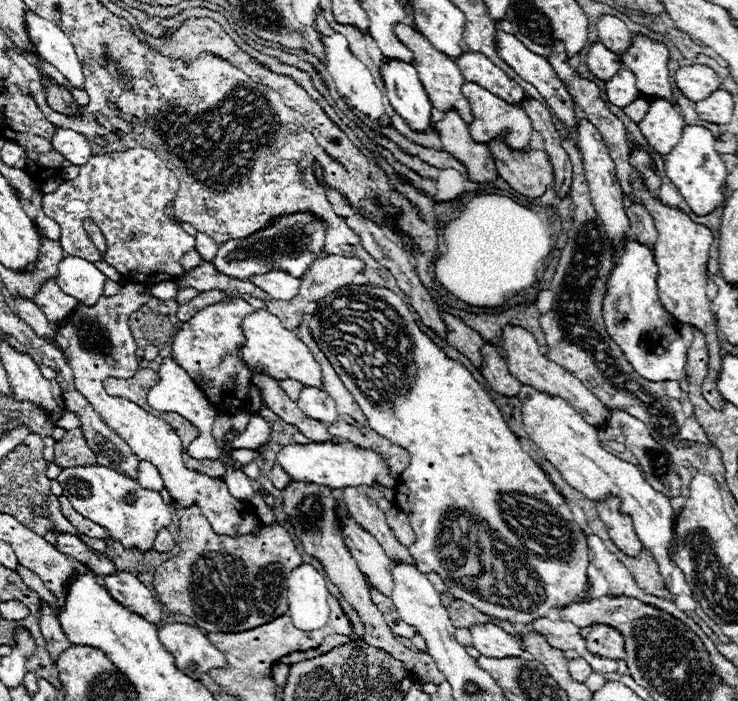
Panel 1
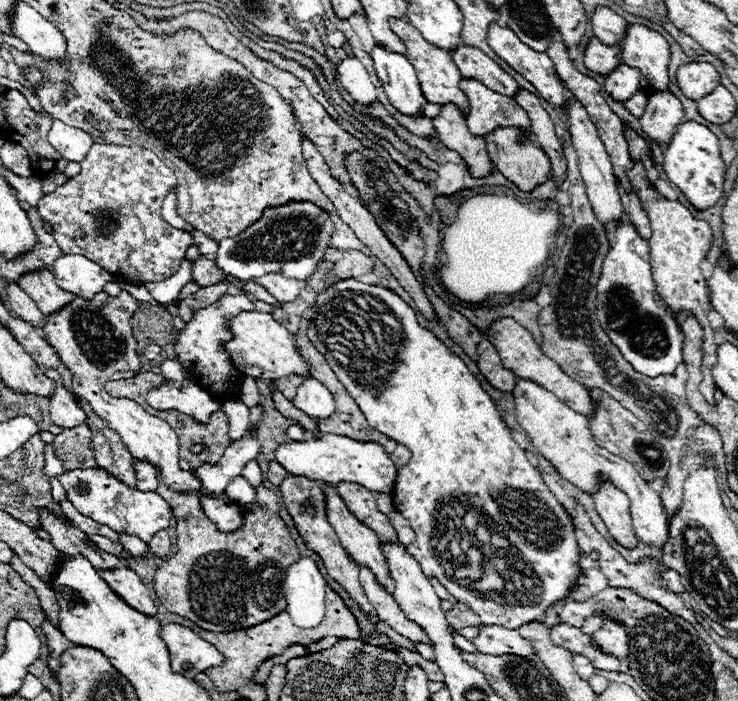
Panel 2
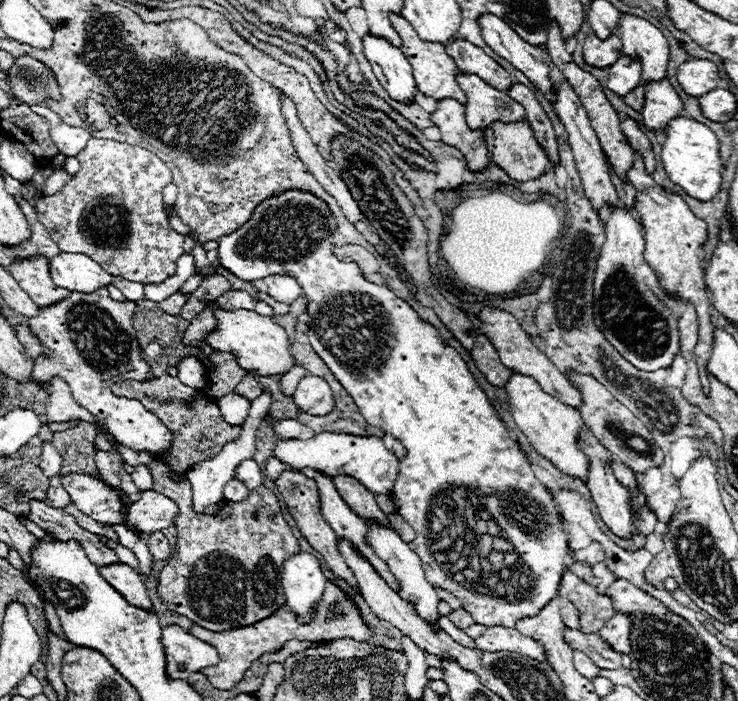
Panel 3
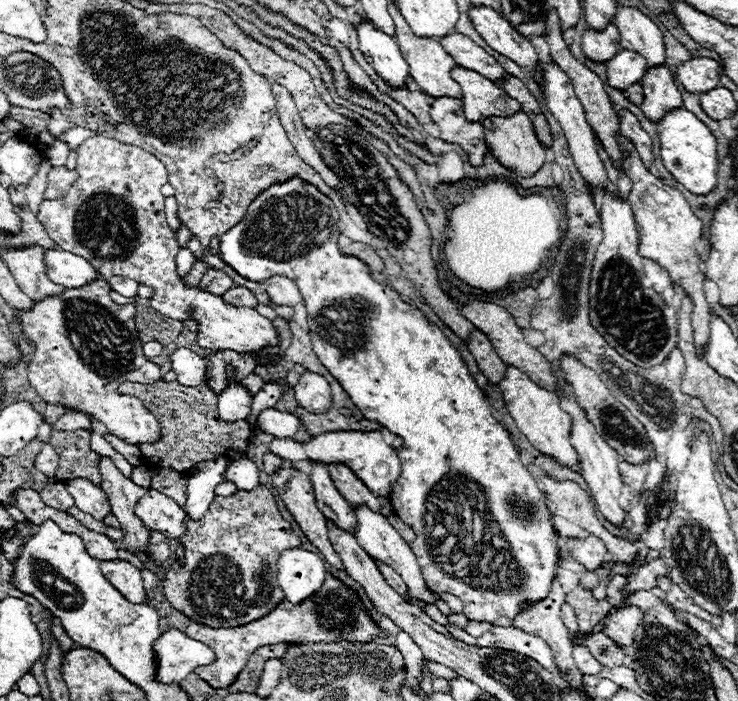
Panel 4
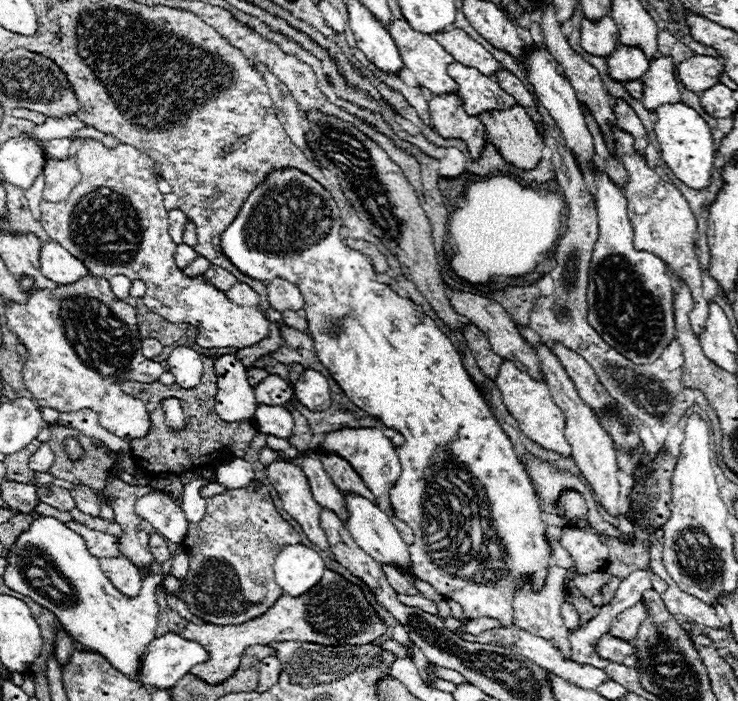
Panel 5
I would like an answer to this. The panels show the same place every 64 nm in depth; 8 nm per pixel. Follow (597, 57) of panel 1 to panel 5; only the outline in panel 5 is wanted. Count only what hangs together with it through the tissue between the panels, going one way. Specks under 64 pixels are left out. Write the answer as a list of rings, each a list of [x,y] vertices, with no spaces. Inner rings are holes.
[[[610,16],[600,18],[598,22],[592,22],[588,18],[582,18],[580,24],[580,46],[594,54],[594,56],[610,56],[614,44],[618,44],[618,26]]]

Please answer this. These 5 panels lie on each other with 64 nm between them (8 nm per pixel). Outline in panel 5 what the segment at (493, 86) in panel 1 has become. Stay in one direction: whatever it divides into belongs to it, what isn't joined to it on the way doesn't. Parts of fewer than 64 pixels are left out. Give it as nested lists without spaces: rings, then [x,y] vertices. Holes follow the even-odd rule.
[[[454,28],[448,32],[436,32],[432,36],[454,56],[454,60],[462,60],[462,64],[474,64],[474,68],[478,68],[480,72],[486,72],[486,76],[492,76],[500,68],[494,56],[486,52],[482,44],[478,44],[460,28]]]

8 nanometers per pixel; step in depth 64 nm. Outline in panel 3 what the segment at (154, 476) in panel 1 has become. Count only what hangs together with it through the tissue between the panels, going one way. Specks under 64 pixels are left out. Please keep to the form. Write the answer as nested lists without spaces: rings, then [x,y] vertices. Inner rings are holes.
[[[136,466],[132,472],[132,480],[134,480],[134,484],[138,484],[138,488],[152,490],[152,474],[146,466]]]

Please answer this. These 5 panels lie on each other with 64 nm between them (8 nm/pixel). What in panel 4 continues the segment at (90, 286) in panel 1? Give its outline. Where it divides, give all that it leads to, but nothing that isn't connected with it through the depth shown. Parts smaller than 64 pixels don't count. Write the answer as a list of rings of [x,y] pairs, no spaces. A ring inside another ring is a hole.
[[[46,250],[44,266],[46,276],[54,280],[54,284],[60,284],[64,288],[78,288],[90,280],[100,278],[94,268],[86,260],[82,260],[82,256],[66,250]]]

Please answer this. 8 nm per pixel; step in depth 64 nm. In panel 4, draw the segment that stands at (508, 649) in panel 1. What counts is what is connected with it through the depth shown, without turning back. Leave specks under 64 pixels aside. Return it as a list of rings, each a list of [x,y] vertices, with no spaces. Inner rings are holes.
[[[494,626],[488,632],[484,632],[482,636],[478,636],[476,644],[478,646],[492,646],[492,648],[506,648],[506,650],[518,652],[522,656],[530,656],[532,660],[538,660],[538,664],[542,664],[546,670],[562,674],[554,662],[550,646],[542,638],[526,634],[514,626],[508,626],[508,628]]]

